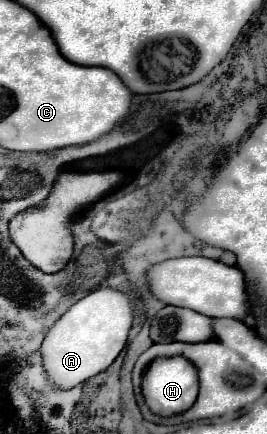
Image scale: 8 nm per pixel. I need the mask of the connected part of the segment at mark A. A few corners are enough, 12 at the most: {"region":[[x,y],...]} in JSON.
{"region":[[110,287],[72,305],[42,343],[44,369],[70,389],[108,369],[134,325]]}

